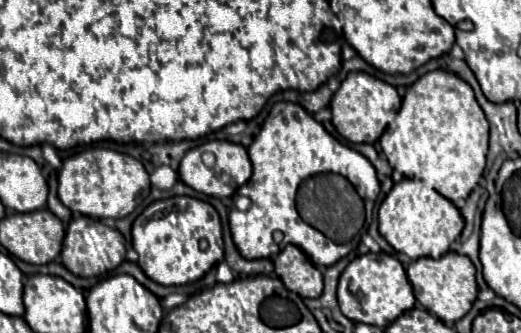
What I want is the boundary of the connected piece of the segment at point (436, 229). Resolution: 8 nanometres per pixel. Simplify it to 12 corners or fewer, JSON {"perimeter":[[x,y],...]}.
{"perimeter":[[408,178],[380,204],[380,234],[412,260],[440,258],[464,220]]}

